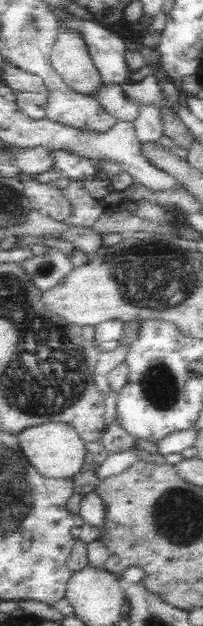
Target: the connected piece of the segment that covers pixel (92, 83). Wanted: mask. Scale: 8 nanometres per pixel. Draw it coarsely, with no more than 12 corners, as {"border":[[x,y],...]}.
{"border":[[60,31],[51,64],[76,92],[93,96],[101,83],[88,47]]}

